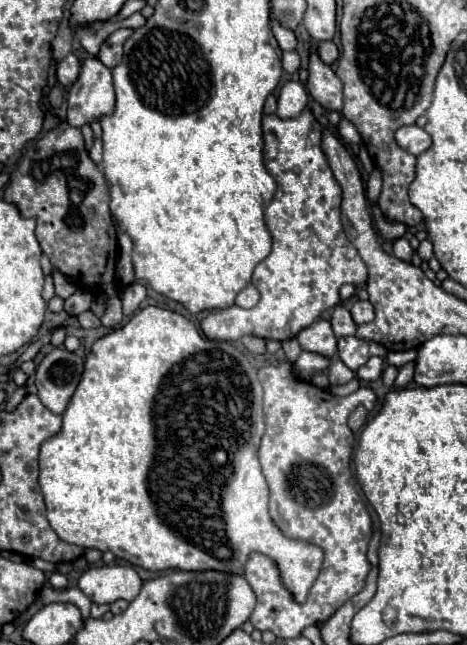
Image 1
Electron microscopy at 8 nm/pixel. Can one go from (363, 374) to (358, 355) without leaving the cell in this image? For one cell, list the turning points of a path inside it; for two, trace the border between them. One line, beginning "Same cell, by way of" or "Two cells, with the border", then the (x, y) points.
Two cells, with the border (355, 371), (358, 371), (362, 366), (367, 365), (371, 357), (384, 358)

